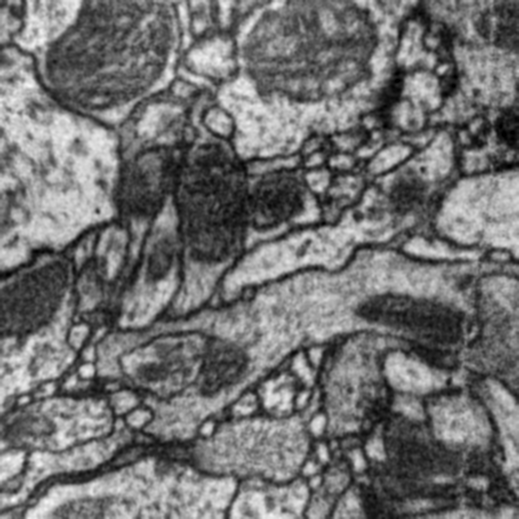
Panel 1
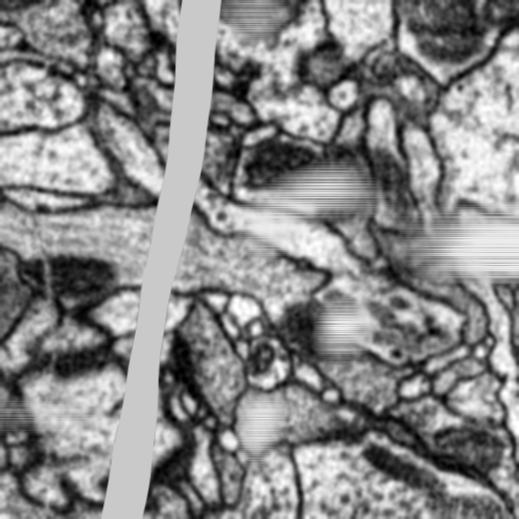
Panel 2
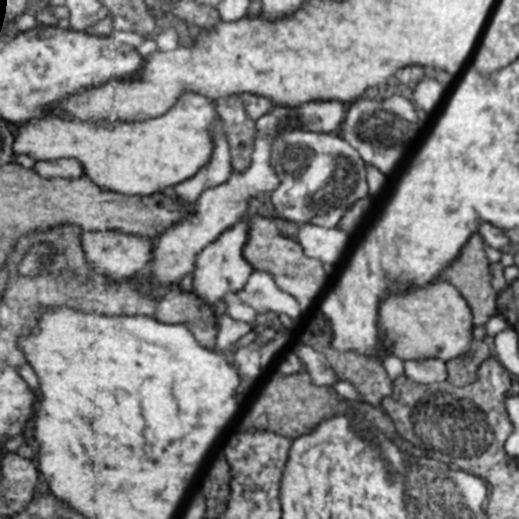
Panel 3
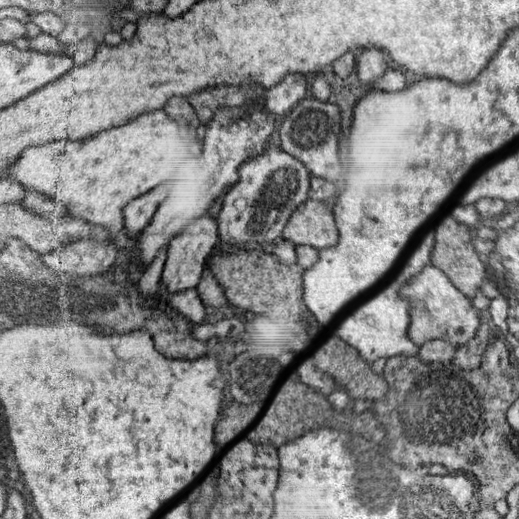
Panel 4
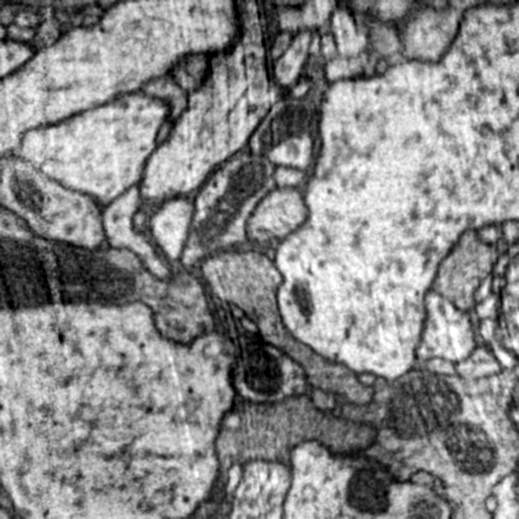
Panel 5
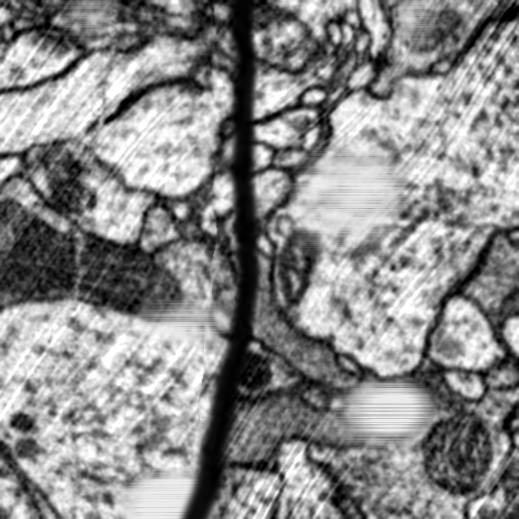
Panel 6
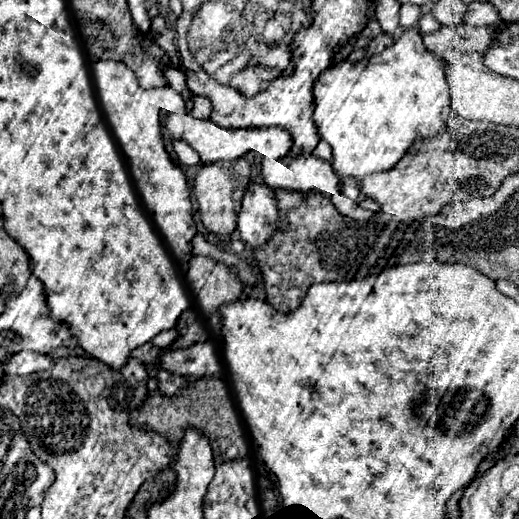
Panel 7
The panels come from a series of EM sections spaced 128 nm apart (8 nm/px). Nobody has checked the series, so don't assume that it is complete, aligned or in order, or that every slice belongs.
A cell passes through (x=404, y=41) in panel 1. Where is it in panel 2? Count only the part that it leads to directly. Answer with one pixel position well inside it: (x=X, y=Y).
(x=125, y=26)

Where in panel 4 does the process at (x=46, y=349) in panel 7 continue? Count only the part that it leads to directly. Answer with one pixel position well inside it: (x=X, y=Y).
(x=439, y=309)

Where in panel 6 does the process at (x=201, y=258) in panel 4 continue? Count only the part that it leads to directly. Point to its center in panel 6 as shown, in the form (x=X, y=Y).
(x=225, y=189)

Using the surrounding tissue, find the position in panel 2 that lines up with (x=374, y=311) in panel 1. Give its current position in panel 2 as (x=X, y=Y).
(x=181, y=273)

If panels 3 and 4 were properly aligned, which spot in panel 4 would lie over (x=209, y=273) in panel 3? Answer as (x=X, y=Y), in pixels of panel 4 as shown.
(x=166, y=285)

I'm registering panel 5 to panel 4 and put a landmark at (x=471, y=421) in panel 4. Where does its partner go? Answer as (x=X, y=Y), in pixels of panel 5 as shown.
(x=465, y=421)

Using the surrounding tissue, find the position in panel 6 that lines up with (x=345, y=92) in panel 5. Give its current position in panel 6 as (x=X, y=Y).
(x=373, y=97)

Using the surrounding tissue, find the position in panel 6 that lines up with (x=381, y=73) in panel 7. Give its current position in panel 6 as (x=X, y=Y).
(x=184, y=88)

